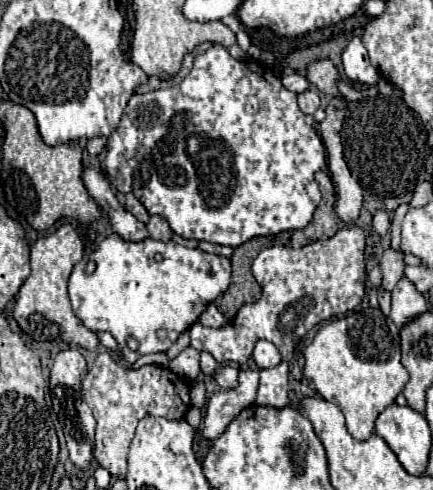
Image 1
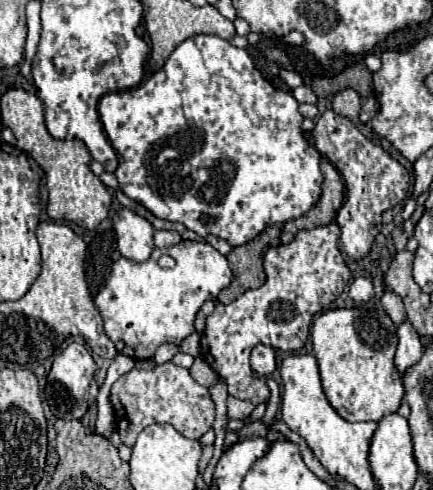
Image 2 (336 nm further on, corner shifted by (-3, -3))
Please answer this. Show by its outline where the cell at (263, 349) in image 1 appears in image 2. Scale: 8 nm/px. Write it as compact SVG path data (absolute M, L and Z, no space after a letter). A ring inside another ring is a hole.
M258 345L252 349L250 355L250 365L256 371L258 377L268 377L274 373L276 369L276 353L272 347L268 345Z

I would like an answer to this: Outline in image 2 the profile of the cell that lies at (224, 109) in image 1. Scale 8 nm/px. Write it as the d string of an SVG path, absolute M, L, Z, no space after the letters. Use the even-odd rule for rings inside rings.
M194 35L194 37L186 39L184 43L180 43L174 49L174 53L168 57L164 67L158 73L154 73L150 79L146 79L144 83L140 83L138 87L128 89L128 91L106 93L100 101L98 111L100 111L100 119L106 129L108 139L112 143L114 151L122 159L118 169L114 171L114 175L120 183L120 189L130 199L134 199L140 205L144 205L146 209L150 209L156 217L166 219L166 221L178 221L186 229L198 233L200 237L216 235L224 241L228 241L232 247L244 245L244 243L252 241L256 235L260 235L268 225L280 225L280 223L302 217L306 211L310 211L318 203L318 197L322 195L322 173L320 173L320 165L318 165L320 153L314 149L314 145L310 145L304 139L304 131L302 131L304 117L298 111L298 101L292 97L290 91L272 87L262 77L262 73L254 67L254 61L246 53L246 49L238 49L230 41L226 41L218 35Z

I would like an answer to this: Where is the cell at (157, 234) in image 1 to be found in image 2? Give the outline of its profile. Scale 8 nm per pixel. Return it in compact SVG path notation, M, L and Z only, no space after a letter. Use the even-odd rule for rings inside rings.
M156 231L154 233L154 243L156 243L156 247L172 247L172 245L176 245L178 241L180 241L182 237L180 237L180 233L178 231Z

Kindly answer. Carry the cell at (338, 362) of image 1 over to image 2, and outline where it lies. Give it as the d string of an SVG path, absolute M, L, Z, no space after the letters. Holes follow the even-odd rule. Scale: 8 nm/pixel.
M334 309L326 311L320 317L314 319L312 325L312 343L314 343L314 357L320 367L320 379L324 393L330 401L330 405L336 409L336 413L350 421L380 421L384 415L398 411L404 387L402 387L402 375L398 373L394 365L394 353L398 345L396 325L390 321L386 311L370 309Z

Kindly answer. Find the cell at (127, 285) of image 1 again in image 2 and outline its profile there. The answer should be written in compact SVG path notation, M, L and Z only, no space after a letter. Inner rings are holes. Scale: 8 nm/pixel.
M180 241L166 249L154 249L150 259L138 263L120 257L112 263L110 275L94 305L104 321L104 333L114 341L118 353L128 355L136 361L152 359L156 349L164 343L180 345L188 335L194 333L194 319L206 301L216 301L218 293L232 281L232 271L224 255L220 255L208 243ZM160 255L170 255L176 265L162 269L158 265Z

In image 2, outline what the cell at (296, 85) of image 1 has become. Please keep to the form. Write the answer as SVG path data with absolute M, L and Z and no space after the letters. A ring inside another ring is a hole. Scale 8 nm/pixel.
M300 85L300 87L292 89L292 95L294 95L294 99L296 99L298 103L316 103L314 91L312 91L310 87L306 87L306 85Z

